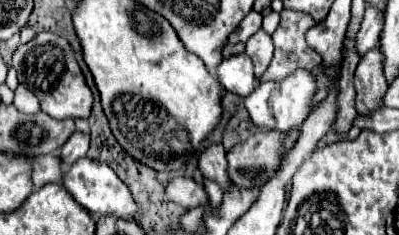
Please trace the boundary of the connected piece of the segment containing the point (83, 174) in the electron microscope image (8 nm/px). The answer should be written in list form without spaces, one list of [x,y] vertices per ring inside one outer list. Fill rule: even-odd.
[[[79,159],[65,175],[63,179],[65,189],[73,195],[73,199],[85,207],[89,213],[97,213],[97,215],[115,215],[119,219],[135,219],[137,211],[139,211],[139,203],[133,199],[129,187],[115,175],[115,171],[97,161],[97,159]]]

